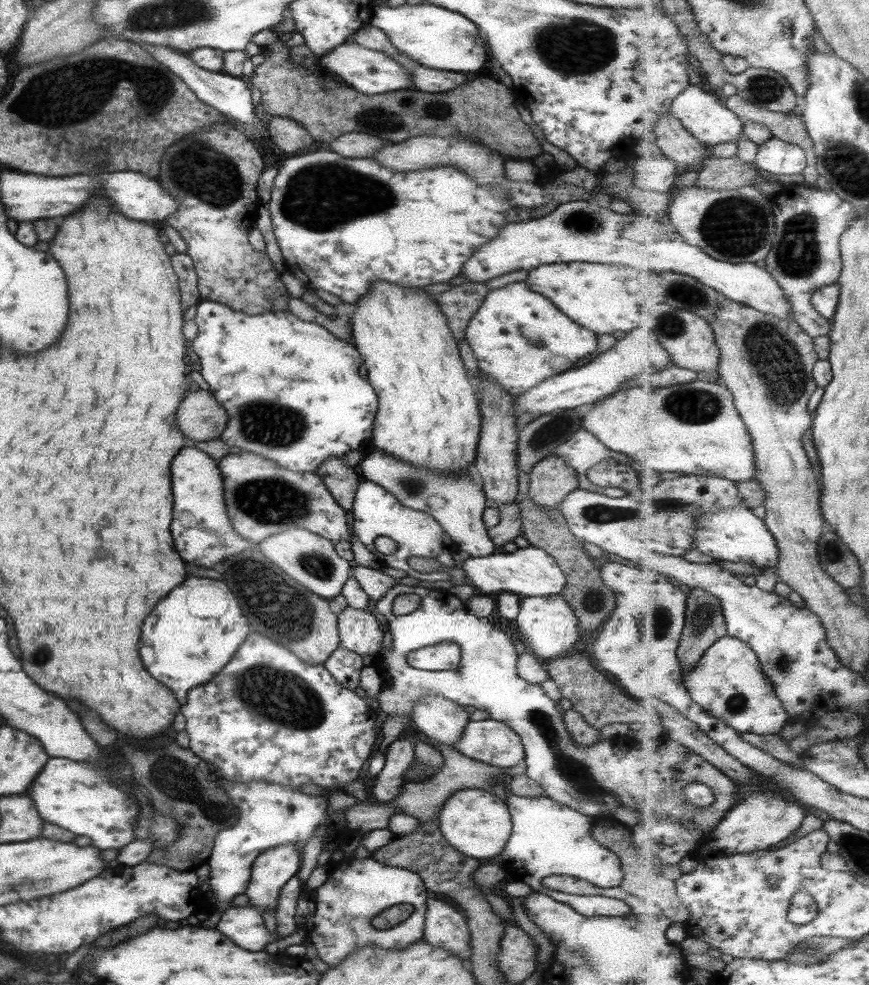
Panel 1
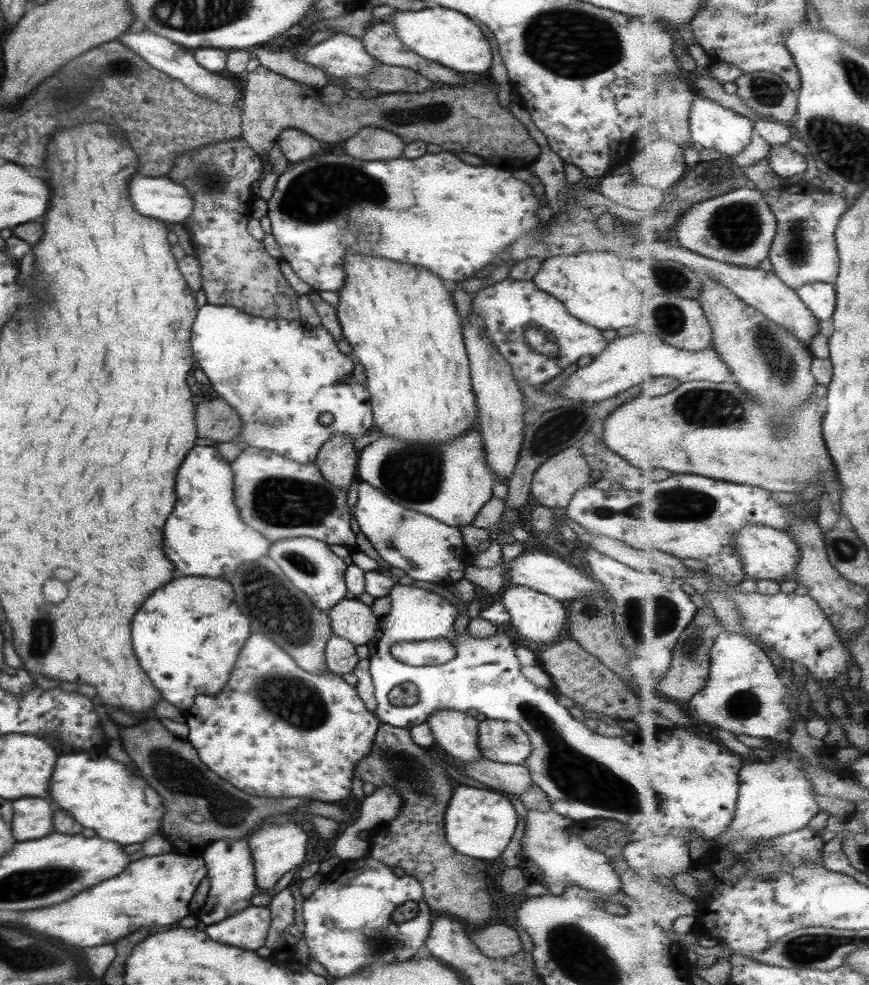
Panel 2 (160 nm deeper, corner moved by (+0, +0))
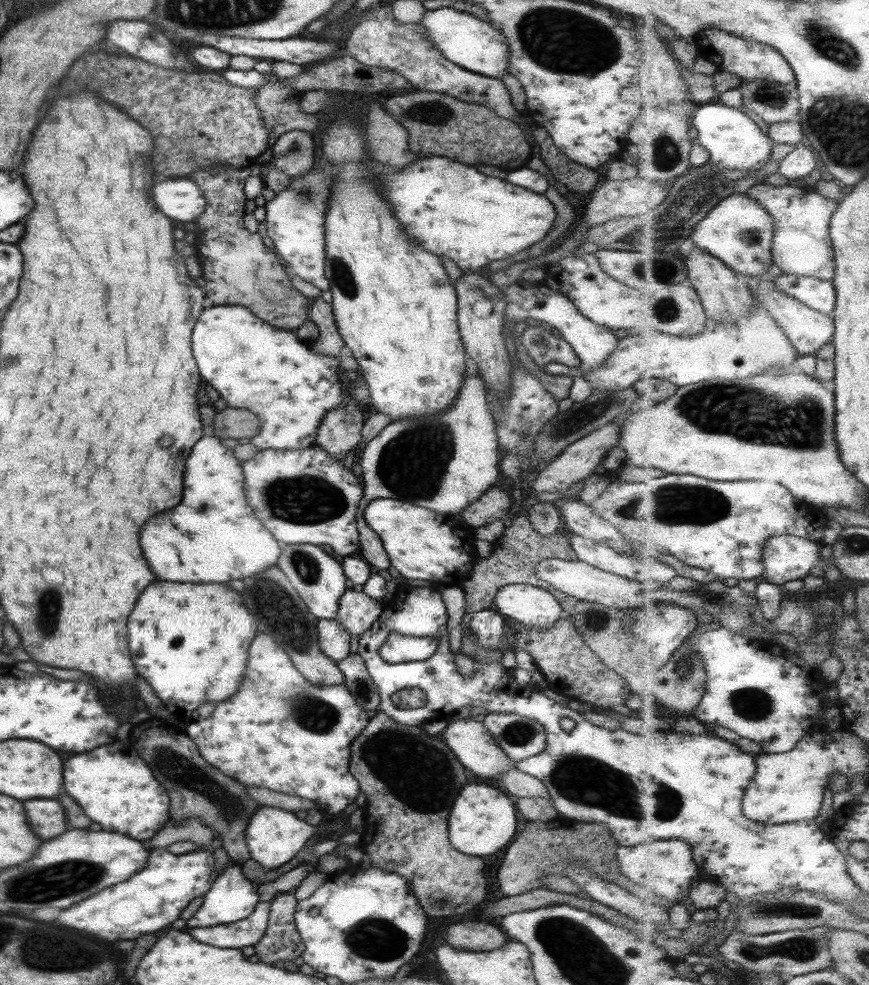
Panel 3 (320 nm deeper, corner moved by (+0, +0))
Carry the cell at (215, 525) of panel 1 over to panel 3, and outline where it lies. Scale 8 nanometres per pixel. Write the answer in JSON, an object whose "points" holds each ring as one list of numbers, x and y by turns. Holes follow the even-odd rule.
{"points":[[203,436,193,446,185,462,181,502,139,530,141,556,157,580,225,584,276,566,282,545,253,518,245,502,240,463,215,436]]}

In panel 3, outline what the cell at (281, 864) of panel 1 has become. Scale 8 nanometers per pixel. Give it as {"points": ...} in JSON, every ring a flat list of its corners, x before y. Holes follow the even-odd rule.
{"points":[[261,805,253,811,252,816,247,821,244,841,250,858,258,862,264,870,269,870,269,868,272,870,285,864,288,860,292,860,293,856,305,845,307,839,310,836,315,836,320,826,325,826,325,830,333,831,336,829,336,825,333,822,320,822,318,826,312,826,292,812]]}

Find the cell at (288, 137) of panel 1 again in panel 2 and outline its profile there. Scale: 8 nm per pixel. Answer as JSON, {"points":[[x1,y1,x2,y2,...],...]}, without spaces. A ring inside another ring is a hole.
{"points":[[287,129,276,138,279,150,289,162,297,163,319,152,319,141,300,130]]}

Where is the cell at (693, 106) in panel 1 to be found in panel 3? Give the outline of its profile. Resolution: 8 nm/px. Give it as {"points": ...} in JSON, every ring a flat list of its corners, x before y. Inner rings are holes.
{"points":[[714,101,699,104,691,118,691,125,698,131,697,142,709,151,712,166,721,169,742,170,756,173,772,158,774,140,763,132,741,108,733,108]]}

